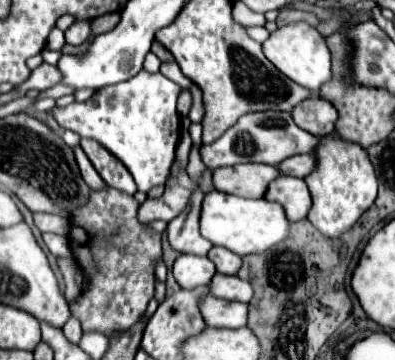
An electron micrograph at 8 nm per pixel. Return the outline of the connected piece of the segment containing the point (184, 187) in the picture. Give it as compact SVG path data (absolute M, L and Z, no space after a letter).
M175 163L171 167L171 181L167 183L165 193L157 199L147 199L139 207L139 221L141 223L151 223L151 221L157 221L157 219L171 221L173 217L177 217L185 209L187 199L189 199L189 195L193 193L195 187L197 185Z

